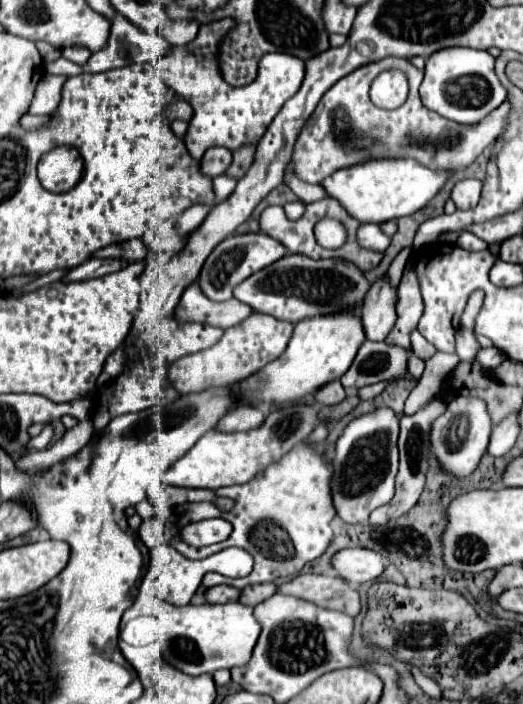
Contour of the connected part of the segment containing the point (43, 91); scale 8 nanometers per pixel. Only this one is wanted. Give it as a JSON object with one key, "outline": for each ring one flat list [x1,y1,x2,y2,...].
{"outline":[[62,75,42,77,26,113,30,113,30,115,52,115,60,103,60,91,62,91,64,79,66,77,62,77]]}

